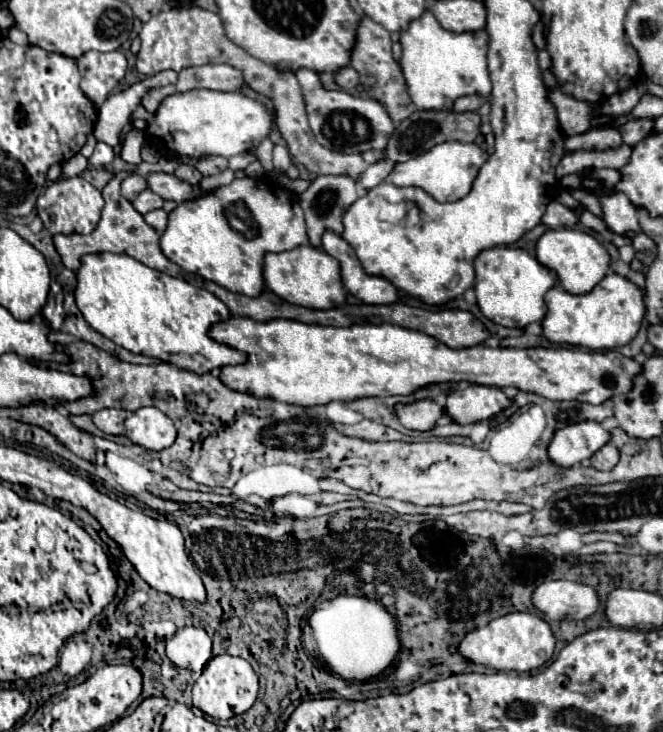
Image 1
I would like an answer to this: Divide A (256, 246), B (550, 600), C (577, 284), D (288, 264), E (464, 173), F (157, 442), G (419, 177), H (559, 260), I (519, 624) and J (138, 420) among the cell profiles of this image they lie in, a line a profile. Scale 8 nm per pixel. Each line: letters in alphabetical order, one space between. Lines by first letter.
A
B
C H
D
E G
F J
I

